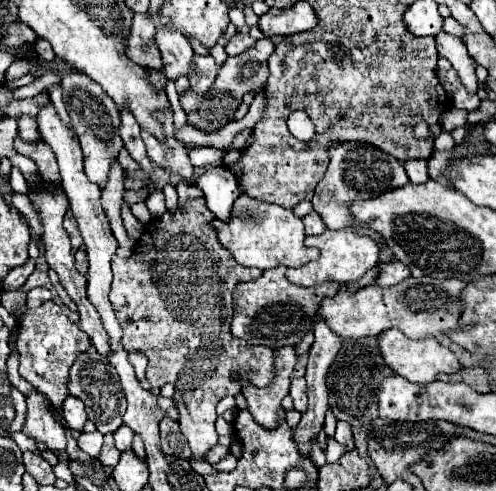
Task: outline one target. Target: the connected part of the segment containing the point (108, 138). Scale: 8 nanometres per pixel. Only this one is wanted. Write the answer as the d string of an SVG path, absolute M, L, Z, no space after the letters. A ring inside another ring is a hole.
M72 72L72 74L66 74L60 84L62 84L64 106L72 118L74 130L76 130L78 140L80 140L80 148L84 152L84 172L90 178L90 182L104 188L108 182L110 168L116 162L118 152L124 146L120 134L118 134L120 114L118 114L114 102L106 96L106 92L96 82L92 82L88 76Z

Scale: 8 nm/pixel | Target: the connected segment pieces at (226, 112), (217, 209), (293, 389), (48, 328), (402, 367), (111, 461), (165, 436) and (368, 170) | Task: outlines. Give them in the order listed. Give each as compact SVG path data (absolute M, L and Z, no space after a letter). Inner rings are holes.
M262 38L254 44L254 48L246 50L244 54L228 58L224 62L224 66L220 68L214 86L204 96L198 96L196 92L188 90L180 98L180 104L182 104L184 112L188 114L188 122L196 128L202 128L202 130L218 130L224 124L228 124L234 116L234 110L240 106L242 96L246 92L260 92L266 86L266 78L268 78L266 62L272 52L274 52L274 42L270 38Z
M214 166L196 180L196 186L204 192L204 200L210 212L218 220L228 222L232 218L232 204L242 194L232 172L222 166Z
M296 378L296 380L292 380L292 384L290 384L290 396L292 396L292 400L294 400L294 408L298 410L298 412L304 412L306 410L306 380L304 378Z
M48 300L34 310L26 310L20 320L16 340L16 348L20 352L20 376L28 380L38 392L42 392L50 406L58 410L68 396L68 370L74 358L80 352L86 352L88 346L90 338L86 332L82 332L78 324L66 316L62 306L58 306L54 300Z
M392 328L388 332L382 332L378 338L380 344L380 352L384 356L384 362L400 376L404 376L406 380L414 382L414 384L430 384L436 380L438 374L454 374L462 368L462 364L458 362L456 354L452 350L448 350L446 346L442 346L440 342L436 342L436 338L422 338L422 340L412 340L408 336L404 336L400 330Z
M106 434L104 436L104 446L102 446L102 452L96 460L100 460L104 466L114 468L119 461L121 452L114 446L114 434Z
M168 416L160 422L160 440L162 440L162 450L168 456L176 458L190 458L190 448L186 444L186 438L182 436L178 422L170 420Z
M344 142L344 144L332 144L330 146L330 166L326 176L318 182L312 206L322 216L326 226L330 230L342 230L342 228L364 228L366 222L360 222L352 216L350 204L358 200L370 200L374 196L380 196L388 190L406 186L408 174L404 166L390 154L378 150L370 144L360 142Z

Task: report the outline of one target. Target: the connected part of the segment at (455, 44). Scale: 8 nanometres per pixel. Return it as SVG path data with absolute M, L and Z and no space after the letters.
M440 30L440 34L436 36L436 48L438 48L438 54L446 60L450 60L452 68L458 72L458 78L462 80L462 86L468 90L468 92L476 92L478 90L478 80L476 80L476 74L474 74L474 60L470 58L464 42L444 30Z

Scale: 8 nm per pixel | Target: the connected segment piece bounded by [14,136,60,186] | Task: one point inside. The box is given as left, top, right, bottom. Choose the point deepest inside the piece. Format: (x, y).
(39, 151)

